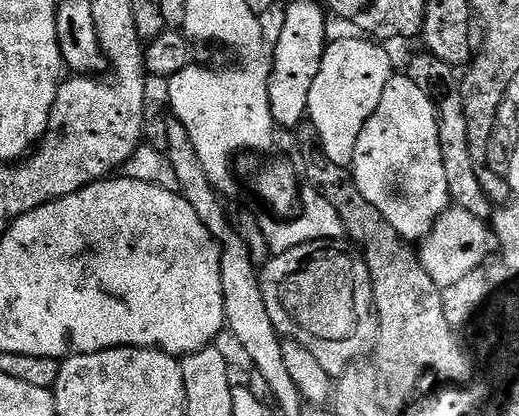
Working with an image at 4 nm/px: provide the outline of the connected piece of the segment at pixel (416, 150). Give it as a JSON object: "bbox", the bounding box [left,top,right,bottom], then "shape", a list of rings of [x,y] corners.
{"bbox":[351,74,450,242],"shape":[[[394,74],[387,82],[375,114],[367,118],[367,126],[355,142],[351,175],[363,198],[406,242],[423,241],[450,207],[447,174],[439,150],[437,111],[431,98],[415,86],[409,75]]]}

